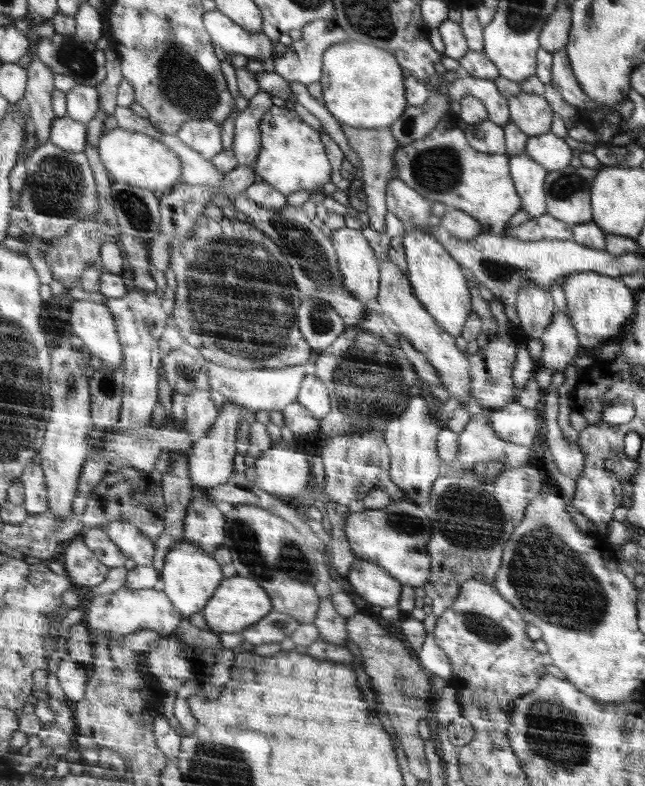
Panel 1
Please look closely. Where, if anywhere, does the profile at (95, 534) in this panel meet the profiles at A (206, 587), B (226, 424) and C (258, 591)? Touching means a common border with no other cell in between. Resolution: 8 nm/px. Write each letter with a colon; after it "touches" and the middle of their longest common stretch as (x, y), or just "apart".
A: apart
B: apart
C: apart

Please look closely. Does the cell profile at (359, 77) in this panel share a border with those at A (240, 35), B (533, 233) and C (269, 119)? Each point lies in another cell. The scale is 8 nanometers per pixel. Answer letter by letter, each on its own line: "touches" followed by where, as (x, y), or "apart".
A: apart
B: apart
C: apart

